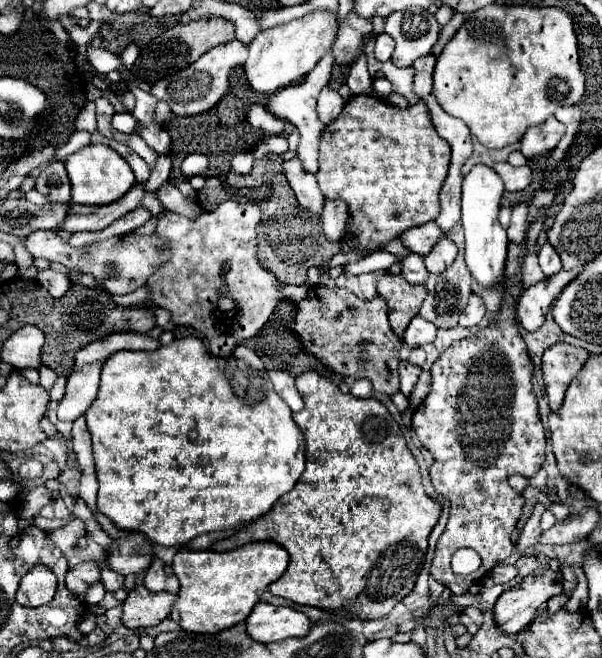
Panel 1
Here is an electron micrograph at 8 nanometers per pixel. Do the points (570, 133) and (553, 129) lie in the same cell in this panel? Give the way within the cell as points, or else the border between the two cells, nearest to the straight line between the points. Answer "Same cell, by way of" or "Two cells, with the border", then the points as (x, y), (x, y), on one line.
Two cells, with the border (545, 157), (557, 147), (566, 130), (564, 124), (555, 115)

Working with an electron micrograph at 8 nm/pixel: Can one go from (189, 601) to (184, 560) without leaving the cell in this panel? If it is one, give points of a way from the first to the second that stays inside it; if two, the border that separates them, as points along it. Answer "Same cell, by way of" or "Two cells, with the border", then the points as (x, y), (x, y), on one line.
Same cell, by way of (188, 600), (196, 587)

